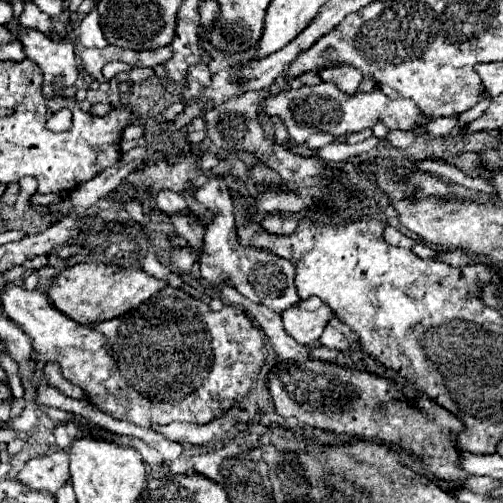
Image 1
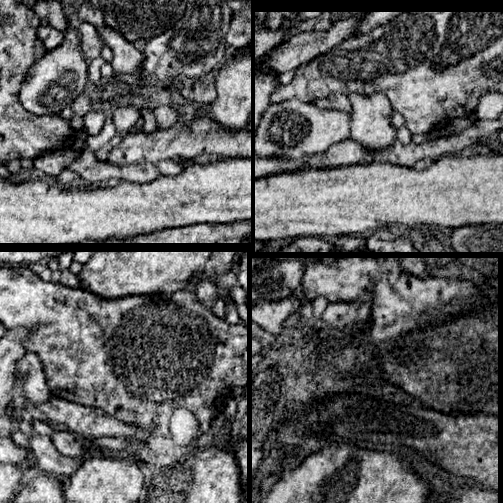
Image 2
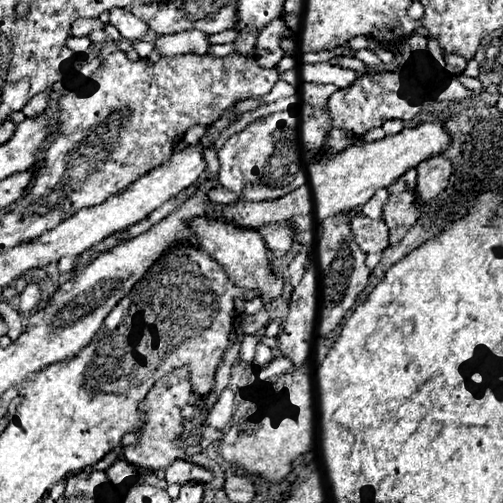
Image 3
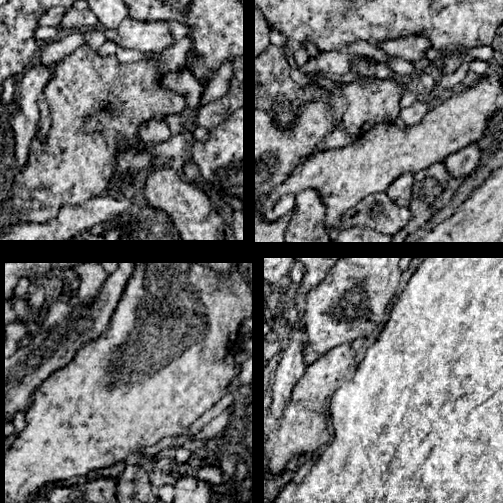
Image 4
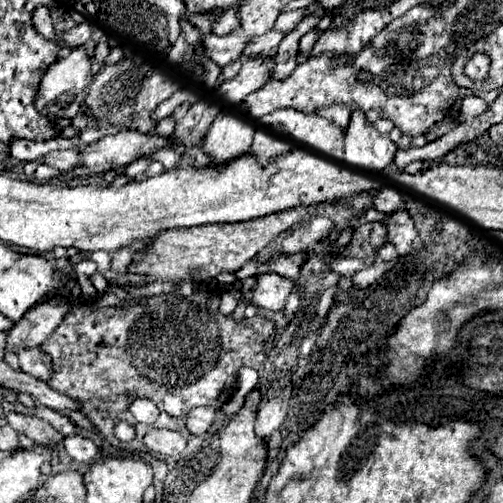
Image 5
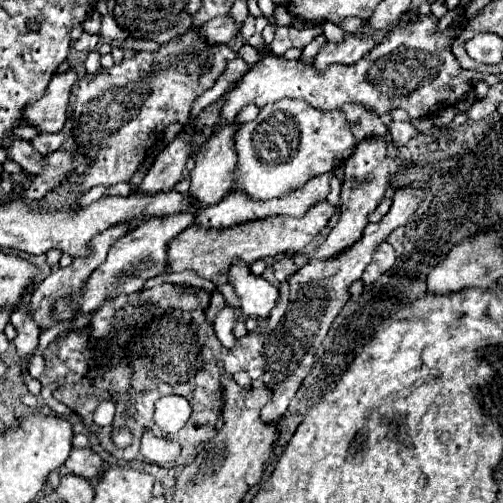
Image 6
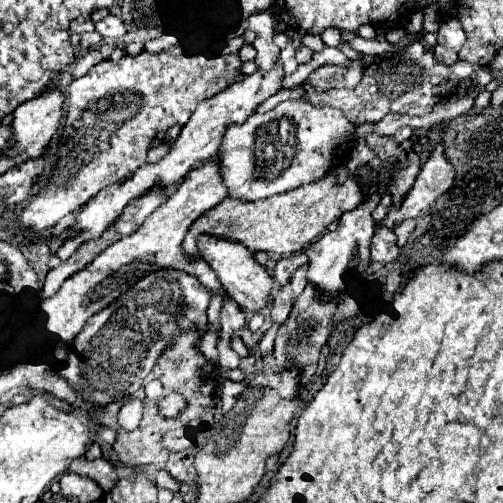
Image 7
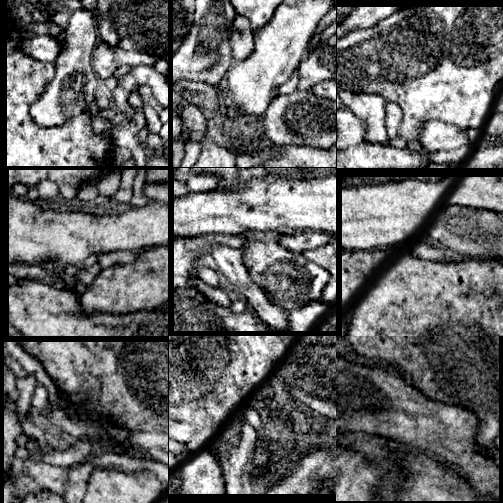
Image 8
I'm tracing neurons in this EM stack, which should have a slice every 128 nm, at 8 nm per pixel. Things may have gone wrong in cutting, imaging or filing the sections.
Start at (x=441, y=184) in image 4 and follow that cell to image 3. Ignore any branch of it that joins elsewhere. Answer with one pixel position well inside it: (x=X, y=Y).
(x=400, y=212)

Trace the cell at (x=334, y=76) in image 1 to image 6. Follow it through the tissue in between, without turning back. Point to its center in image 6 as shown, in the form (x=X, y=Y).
(x=367, y=176)

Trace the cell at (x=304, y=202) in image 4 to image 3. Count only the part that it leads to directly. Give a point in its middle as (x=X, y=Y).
(x=298, y=340)

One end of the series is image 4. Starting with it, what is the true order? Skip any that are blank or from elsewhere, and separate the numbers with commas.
4, 3, 7, 6, 5, 2, 8, 1

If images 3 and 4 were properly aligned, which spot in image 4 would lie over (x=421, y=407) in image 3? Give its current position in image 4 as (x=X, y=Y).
(x=451, y=412)

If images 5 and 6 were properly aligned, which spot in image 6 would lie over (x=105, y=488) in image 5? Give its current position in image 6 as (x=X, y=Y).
(x=102, y=493)

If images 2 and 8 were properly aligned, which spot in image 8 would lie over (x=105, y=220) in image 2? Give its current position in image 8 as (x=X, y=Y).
(x=122, y=237)

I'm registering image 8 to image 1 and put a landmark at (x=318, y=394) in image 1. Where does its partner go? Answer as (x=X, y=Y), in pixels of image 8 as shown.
(x=307, y=375)

